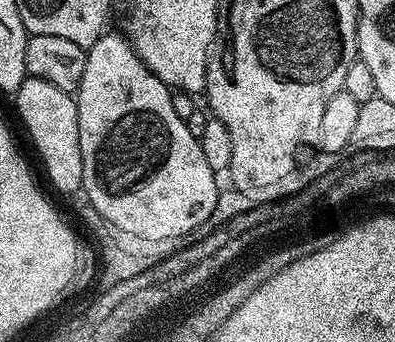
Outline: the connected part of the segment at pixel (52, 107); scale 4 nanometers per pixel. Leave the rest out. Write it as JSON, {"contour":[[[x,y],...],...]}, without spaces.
{"contour":[[[26,77],[23,85],[16,92],[17,114],[41,157],[41,166],[49,177],[49,182],[61,194],[73,194],[83,187],[83,152],[79,152],[79,116],[74,95],[63,88],[55,88],[55,84],[47,84],[47,80]]]}

